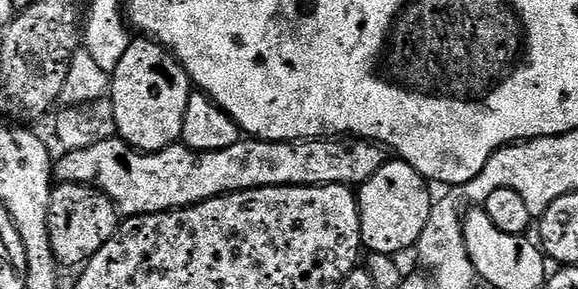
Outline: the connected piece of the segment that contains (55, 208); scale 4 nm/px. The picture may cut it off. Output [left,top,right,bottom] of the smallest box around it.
[49,183,121,267]

